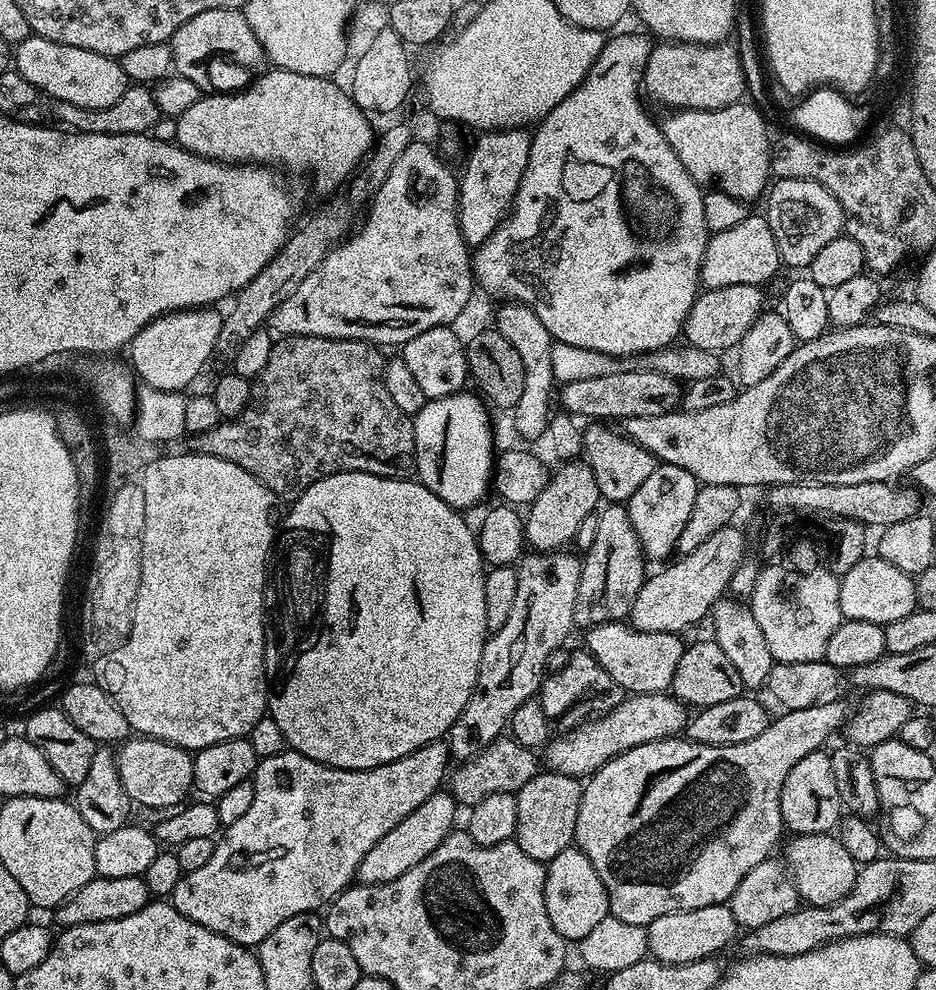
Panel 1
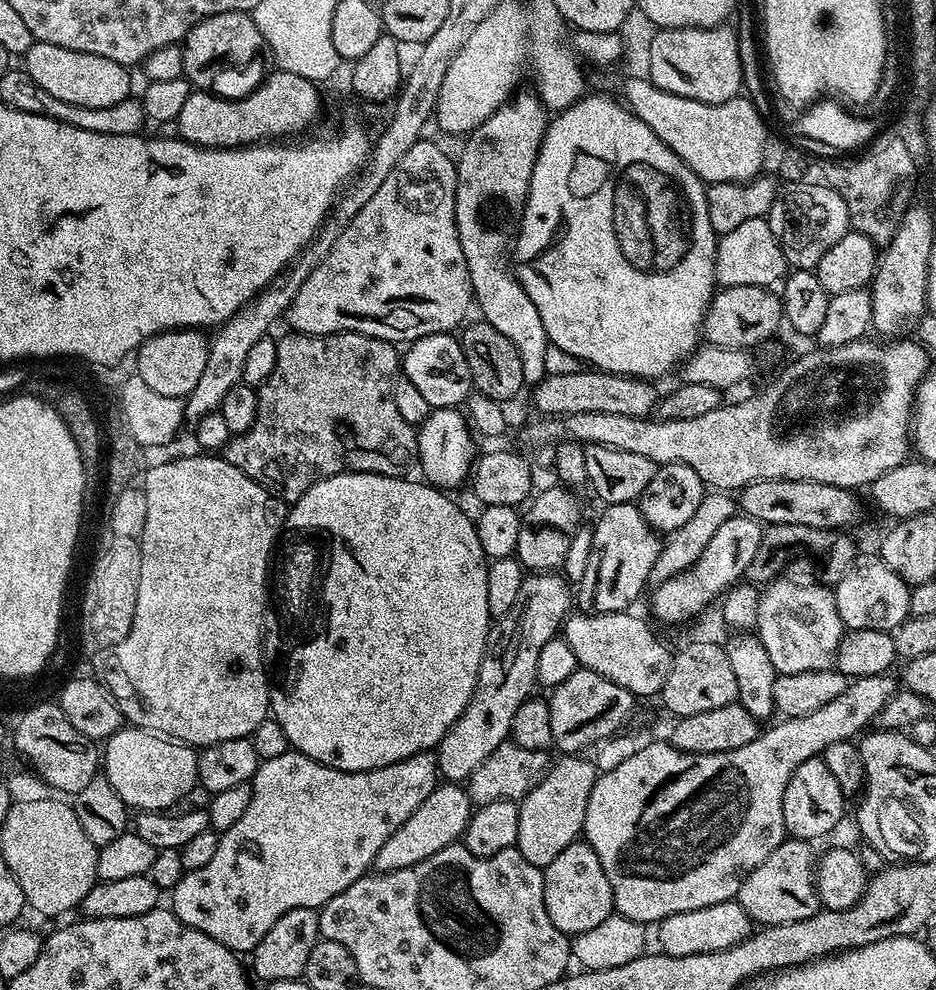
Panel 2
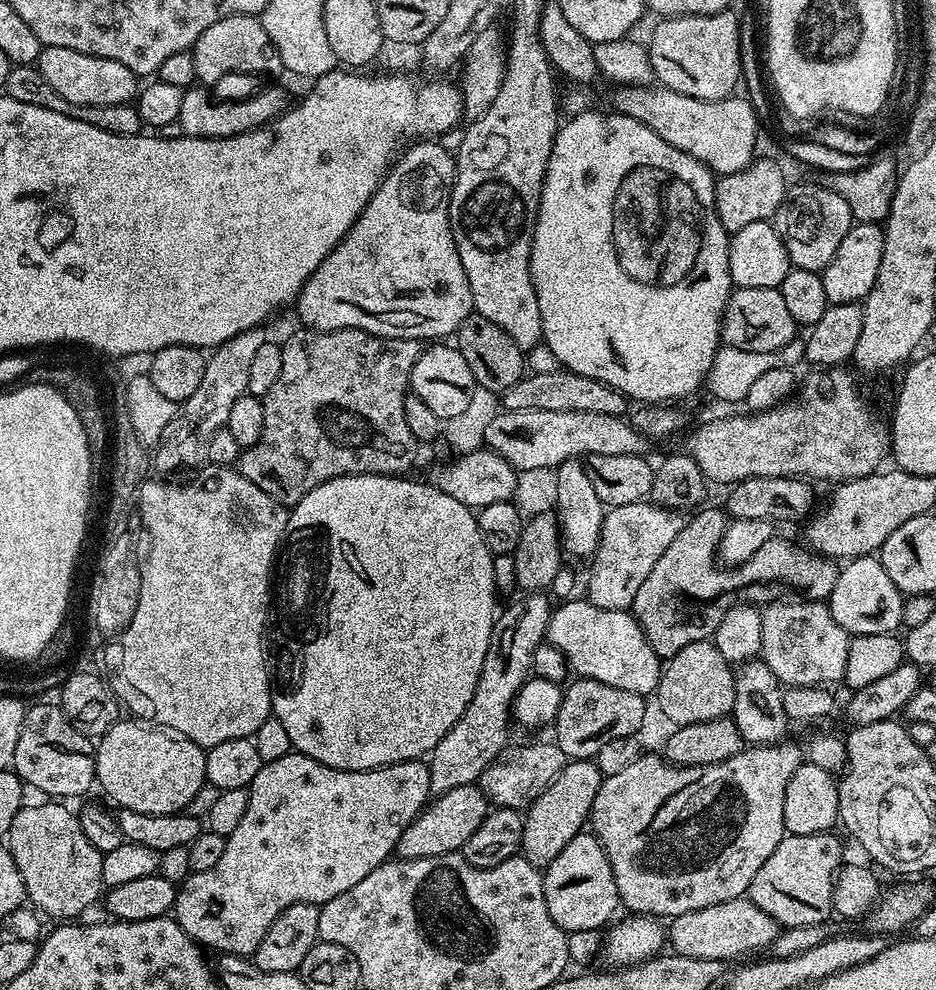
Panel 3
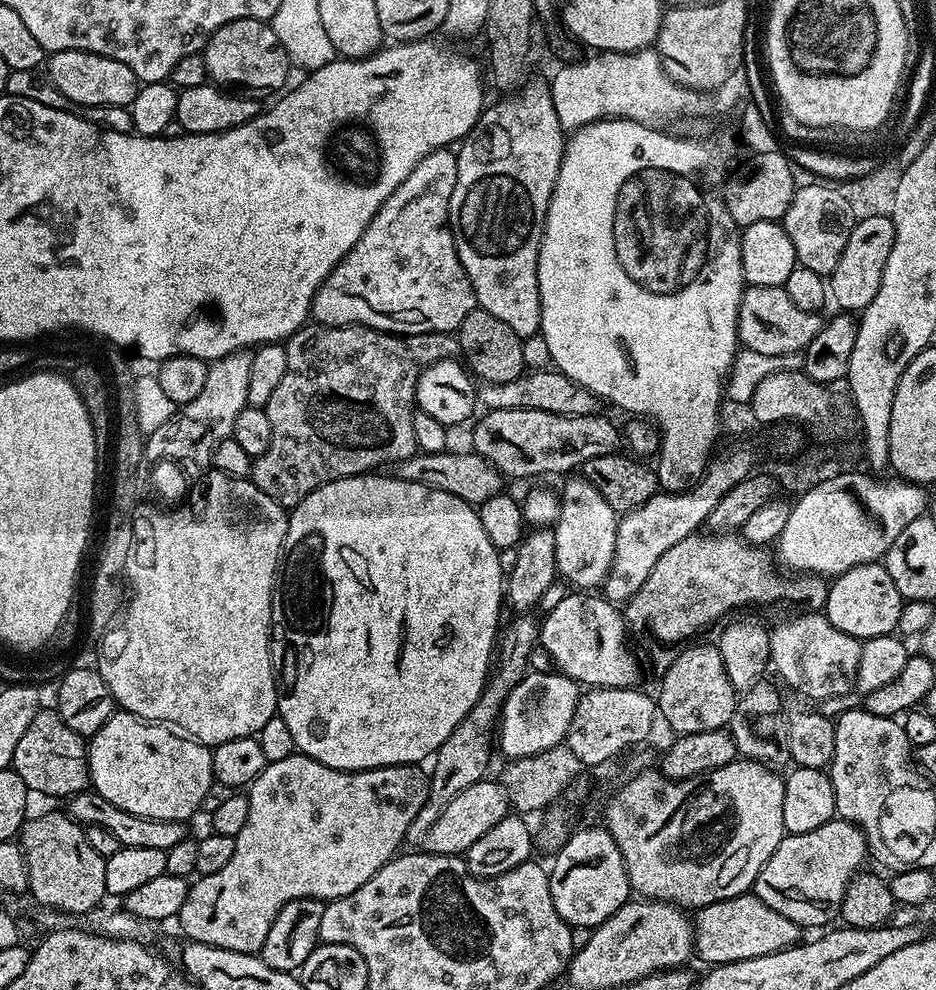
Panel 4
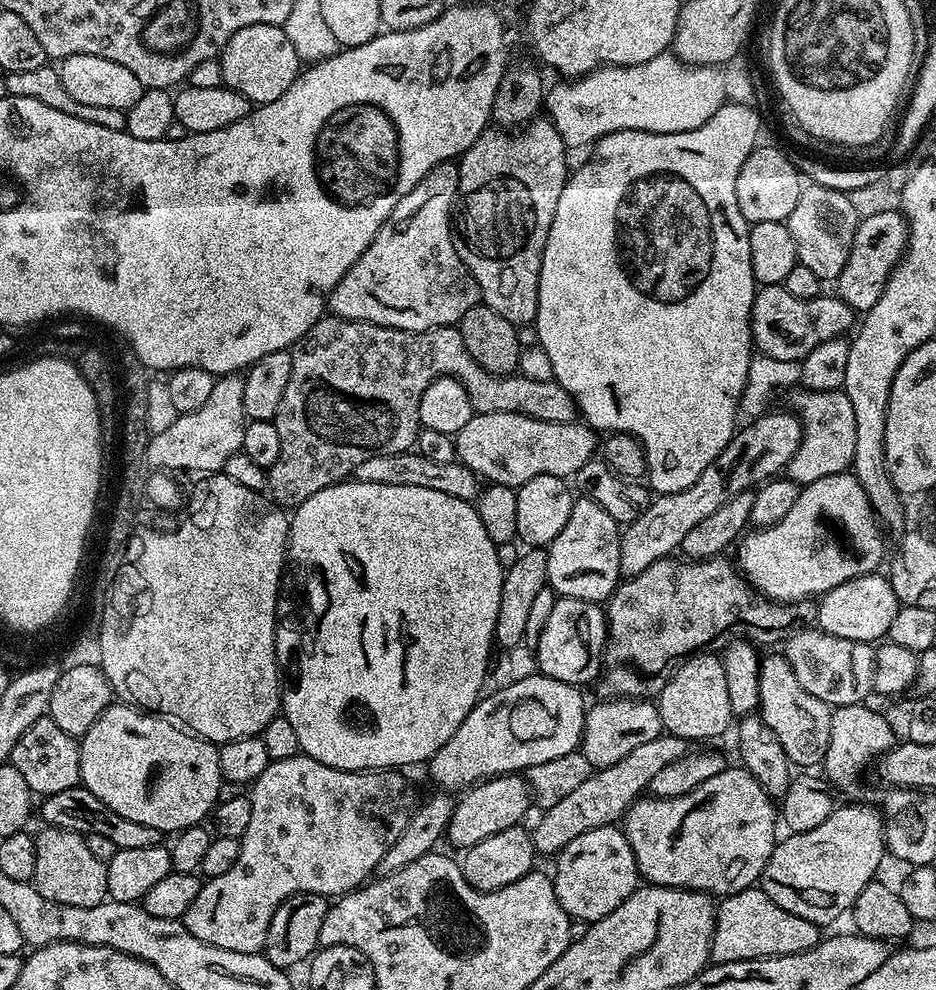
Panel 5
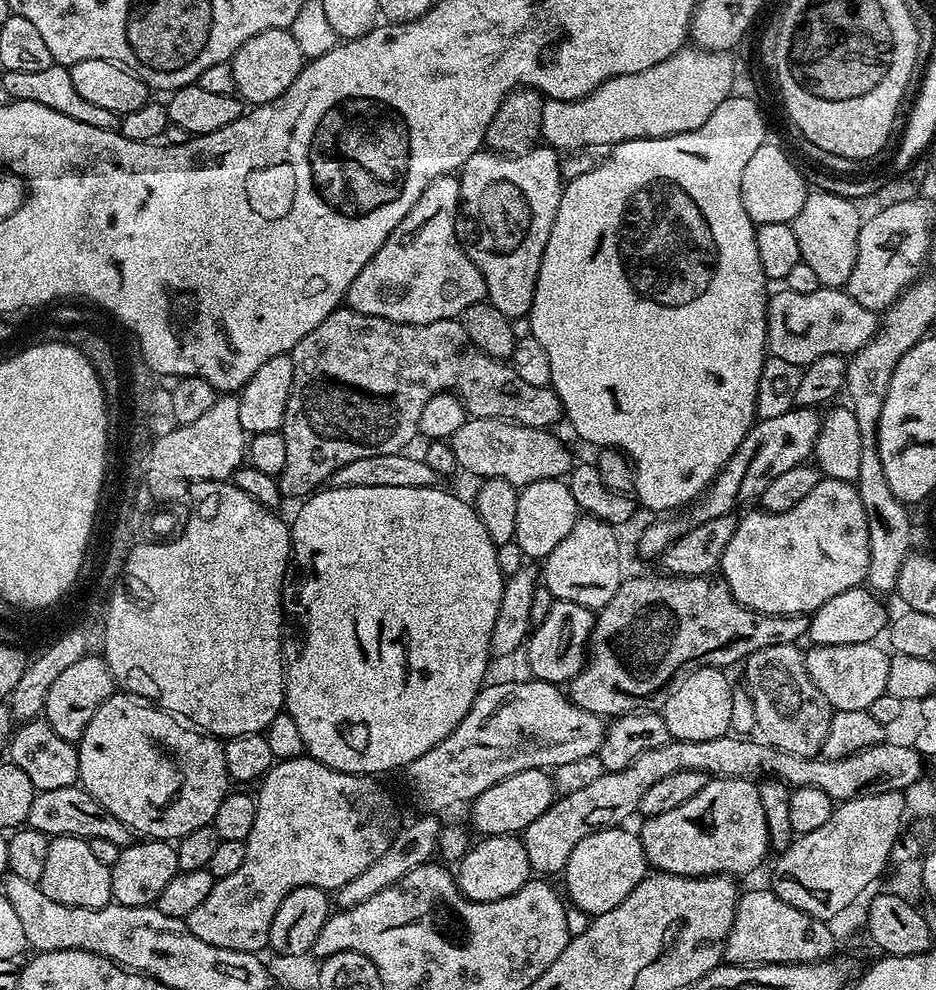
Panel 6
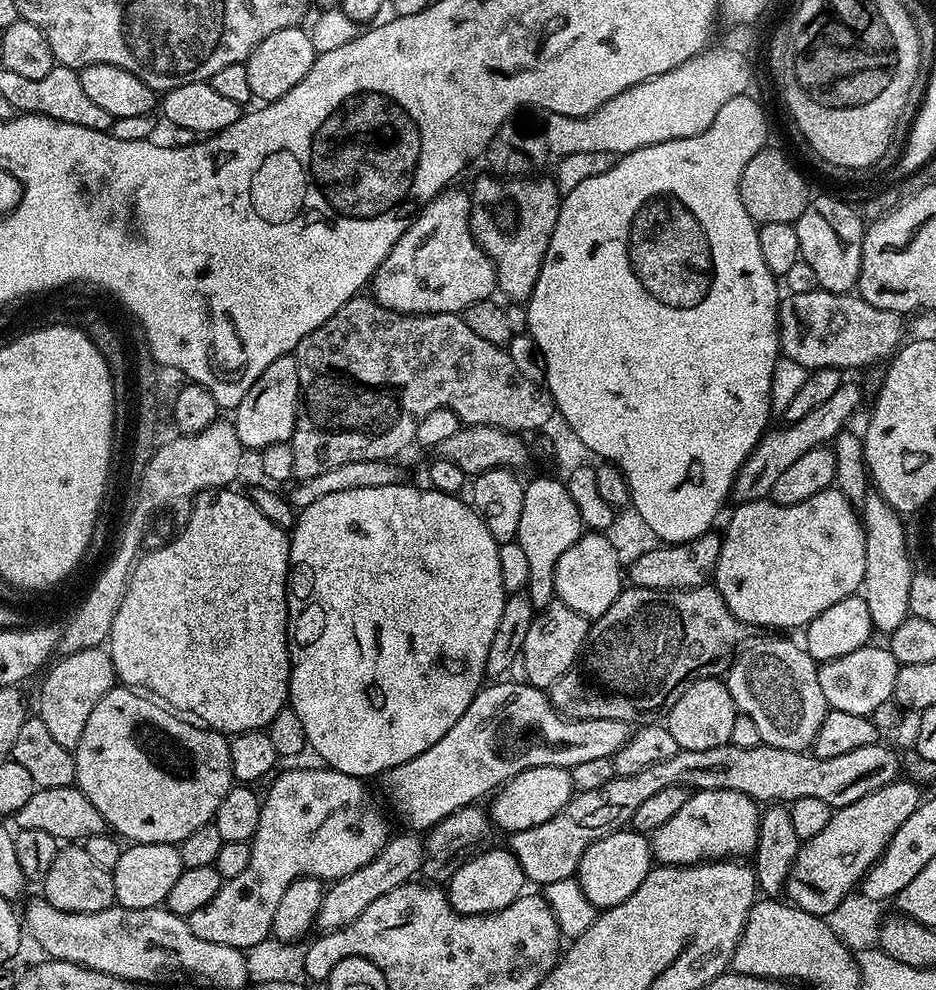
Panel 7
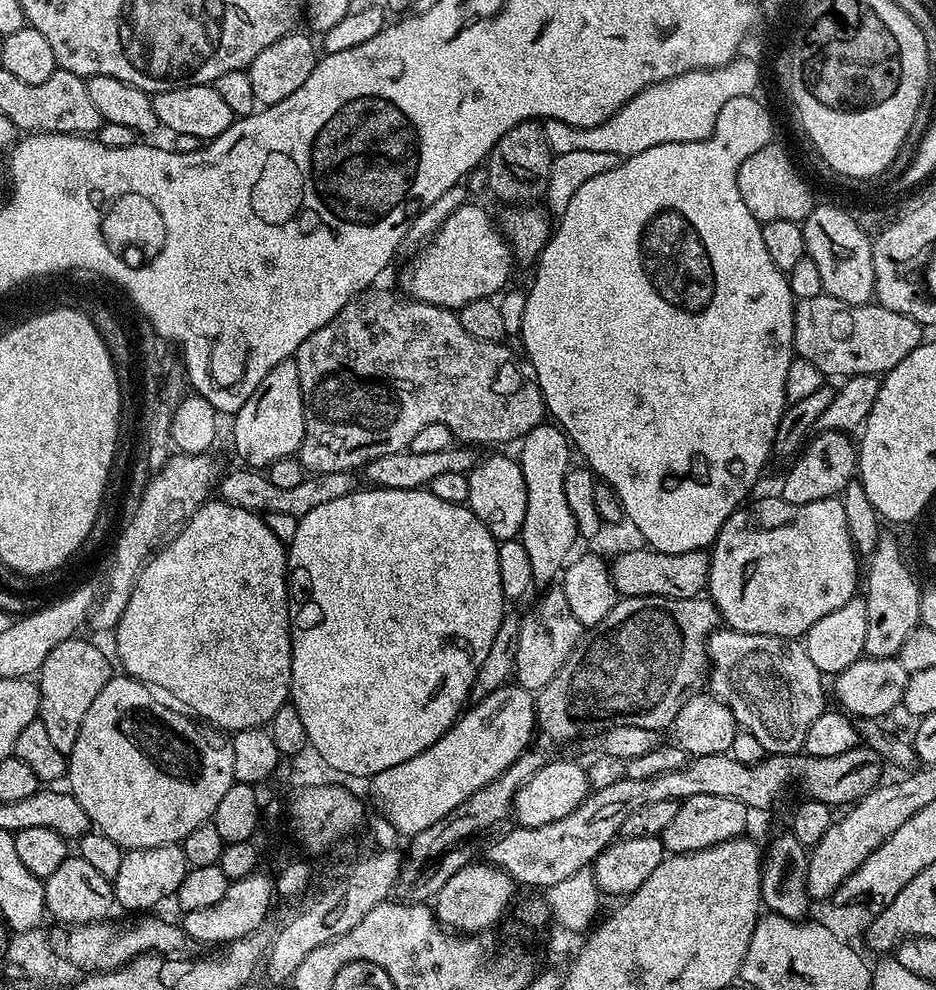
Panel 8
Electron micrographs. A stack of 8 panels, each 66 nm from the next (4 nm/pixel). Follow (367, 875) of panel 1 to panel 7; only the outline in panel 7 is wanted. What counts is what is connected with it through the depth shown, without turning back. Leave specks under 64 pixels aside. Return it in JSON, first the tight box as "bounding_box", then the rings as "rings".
{"bounding_box":[490,766,574,834],"rings":[[[534,766],[522,770],[514,778],[500,785],[498,791],[491,797],[490,815],[492,823],[505,834],[530,830],[530,826],[542,826],[542,822],[550,822],[566,802],[574,795],[572,774],[567,768],[558,766]]]}

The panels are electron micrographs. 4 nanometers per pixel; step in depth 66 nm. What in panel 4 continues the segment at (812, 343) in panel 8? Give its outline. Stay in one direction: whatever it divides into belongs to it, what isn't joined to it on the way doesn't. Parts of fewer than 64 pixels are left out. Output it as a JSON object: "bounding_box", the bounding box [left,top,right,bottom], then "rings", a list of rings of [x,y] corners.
{"bounding_box":[736,286,821,356],"rings":[[[748,286],[740,299],[736,339],[743,347],[758,350],[758,354],[785,356],[803,352],[814,334],[818,334],[821,323],[821,317],[817,313],[798,310],[782,286]]]}

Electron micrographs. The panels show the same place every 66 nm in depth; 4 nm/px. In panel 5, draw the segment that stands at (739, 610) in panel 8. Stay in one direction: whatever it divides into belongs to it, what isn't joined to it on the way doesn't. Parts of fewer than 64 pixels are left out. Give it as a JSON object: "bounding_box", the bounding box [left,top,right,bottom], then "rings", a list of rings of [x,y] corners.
{"bounding_box":[739,470,884,604],"rings":[[[848,470],[803,485],[798,494],[798,502],[794,502],[786,518],[774,522],[769,528],[757,527],[752,531],[739,541],[739,571],[757,593],[781,604],[793,604],[794,601],[805,598],[819,598],[834,590],[834,586],[850,582],[850,578],[875,573],[884,556],[884,540],[880,537],[881,525],[872,513],[866,490],[862,490],[858,478]]]}

